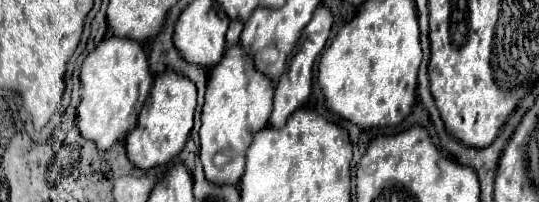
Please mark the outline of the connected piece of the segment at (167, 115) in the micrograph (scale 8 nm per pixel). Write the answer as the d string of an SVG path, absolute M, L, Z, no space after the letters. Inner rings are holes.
M165 70L155 76L151 94L139 112L135 128L125 138L129 160L139 168L153 168L173 160L185 146L193 128L193 112L197 104L195 84L173 70Z

